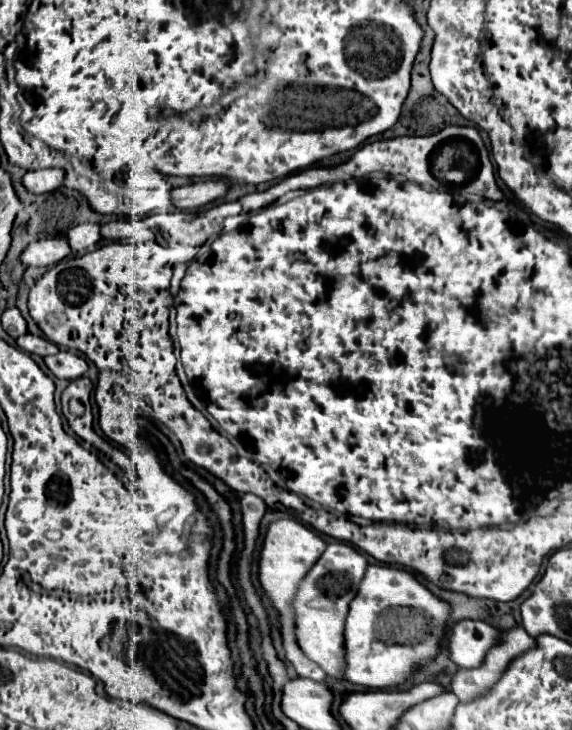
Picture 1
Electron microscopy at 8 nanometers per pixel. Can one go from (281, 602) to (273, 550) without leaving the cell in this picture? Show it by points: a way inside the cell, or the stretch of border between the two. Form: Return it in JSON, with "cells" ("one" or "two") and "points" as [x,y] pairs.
{"cells":"one","points":[[280,576]]}

